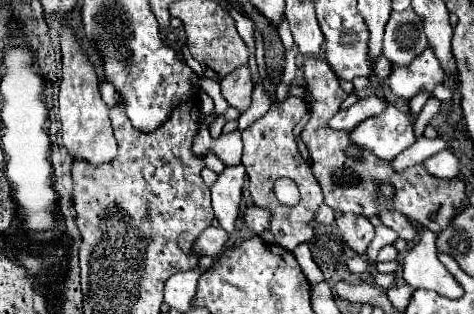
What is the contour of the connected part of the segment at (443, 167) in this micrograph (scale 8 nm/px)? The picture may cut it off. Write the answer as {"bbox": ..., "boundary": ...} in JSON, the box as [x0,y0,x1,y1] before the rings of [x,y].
{"bbox":[422,152,458,178],"boundary":[[[438,152],[422,162],[424,168],[428,168],[428,174],[436,178],[456,178],[458,174],[458,160],[454,158],[452,152]]]}

